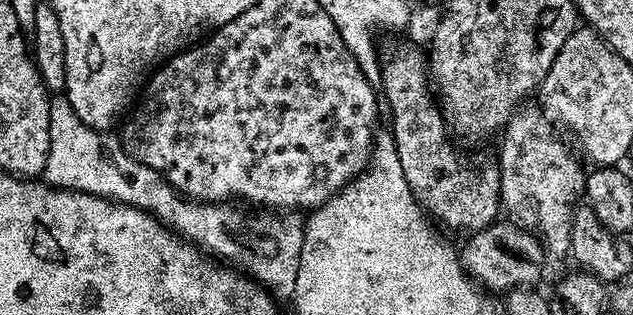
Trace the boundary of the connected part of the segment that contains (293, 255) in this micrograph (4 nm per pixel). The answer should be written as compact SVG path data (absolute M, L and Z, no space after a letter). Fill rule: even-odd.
M65 95L51 100L48 135L50 146L44 174L47 185L106 197L110 201L119 201L121 205L131 205L151 213L185 240L203 250L211 249L215 258L223 257L218 258L223 262L235 261L239 270L249 274L275 298L293 298L296 275L300 271L300 247L306 234L303 218L297 212L286 211L279 215L266 211L263 217L256 218L250 225L248 214L229 213L225 204L187 199L161 173L128 155L117 132L85 125L76 111L72 111L70 100ZM250 229L258 237L250 237Z

